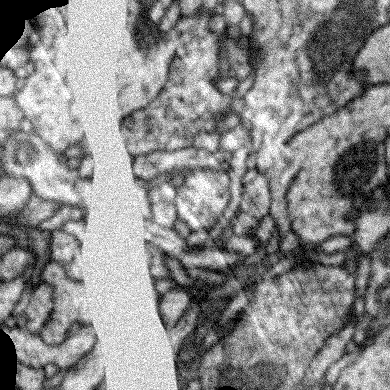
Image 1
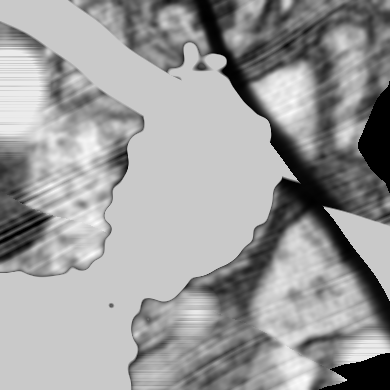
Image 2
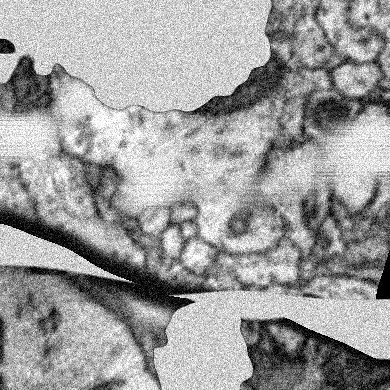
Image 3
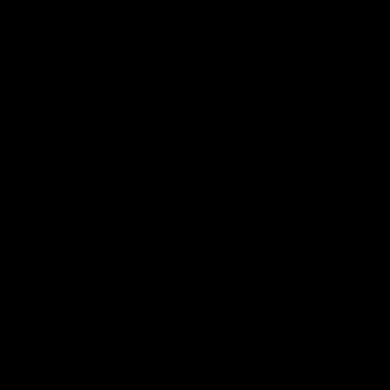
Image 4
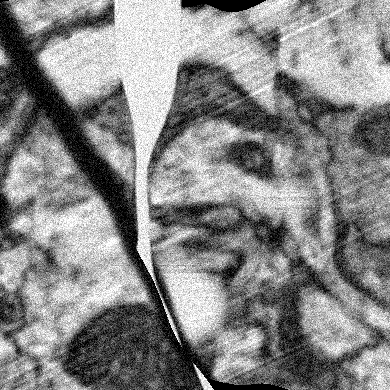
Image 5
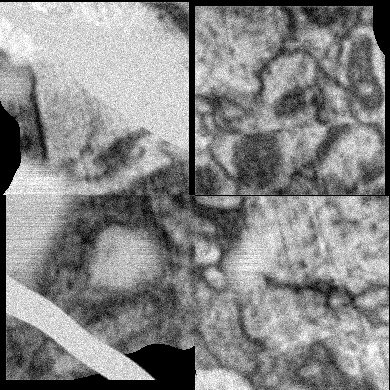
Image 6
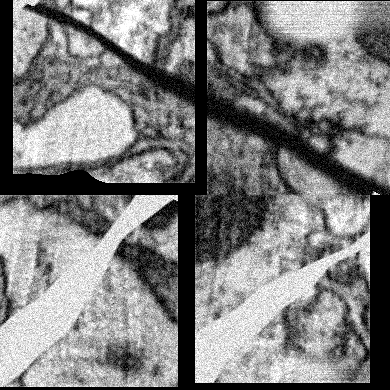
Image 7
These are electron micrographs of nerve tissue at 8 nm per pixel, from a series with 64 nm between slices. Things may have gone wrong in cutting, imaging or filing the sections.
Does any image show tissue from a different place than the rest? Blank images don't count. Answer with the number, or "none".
1

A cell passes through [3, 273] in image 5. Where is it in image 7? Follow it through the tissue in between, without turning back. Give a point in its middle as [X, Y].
[322, 329]

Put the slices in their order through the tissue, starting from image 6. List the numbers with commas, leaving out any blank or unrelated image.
6, 2, 3, 7, 5

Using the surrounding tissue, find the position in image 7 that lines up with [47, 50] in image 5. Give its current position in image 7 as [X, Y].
[122, 145]

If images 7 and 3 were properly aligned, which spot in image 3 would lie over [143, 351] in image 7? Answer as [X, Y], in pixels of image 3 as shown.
[111, 384]

